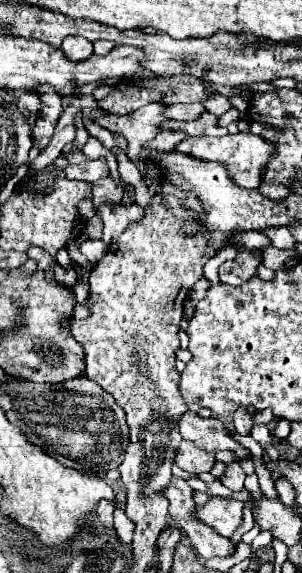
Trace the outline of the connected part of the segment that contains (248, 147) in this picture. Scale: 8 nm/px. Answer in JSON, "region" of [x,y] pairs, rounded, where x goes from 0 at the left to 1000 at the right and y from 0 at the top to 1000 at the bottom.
{"region":[[[818,230],[818,234],[778,234],[778,237],[752,234],[752,237],[732,237],[732,241],[692,241],[692,237],[613,241],[573,262],[599,265],[599,269],[626,269],[626,272],[659,276],[659,279],[725,283],[752,293],[758,307],[772,307],[772,321],[785,321],[791,328],[851,328],[851,304],[884,286],[911,255],[877,248],[864,237],[838,237],[831,230]]]}

